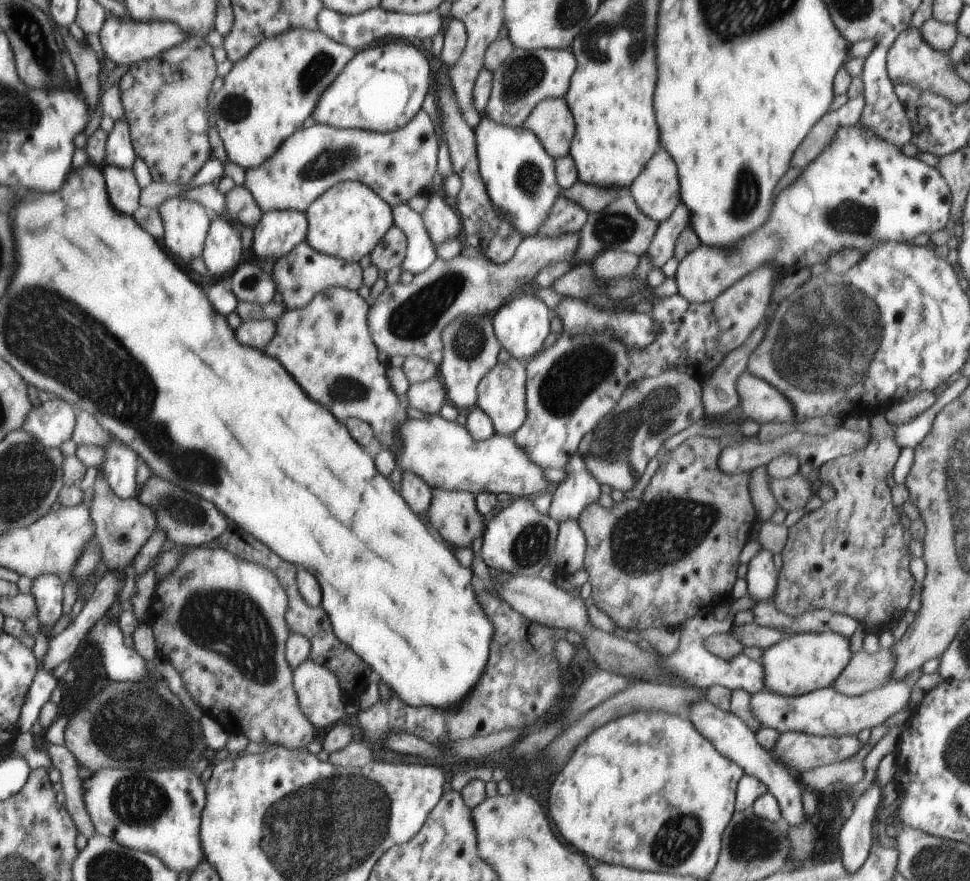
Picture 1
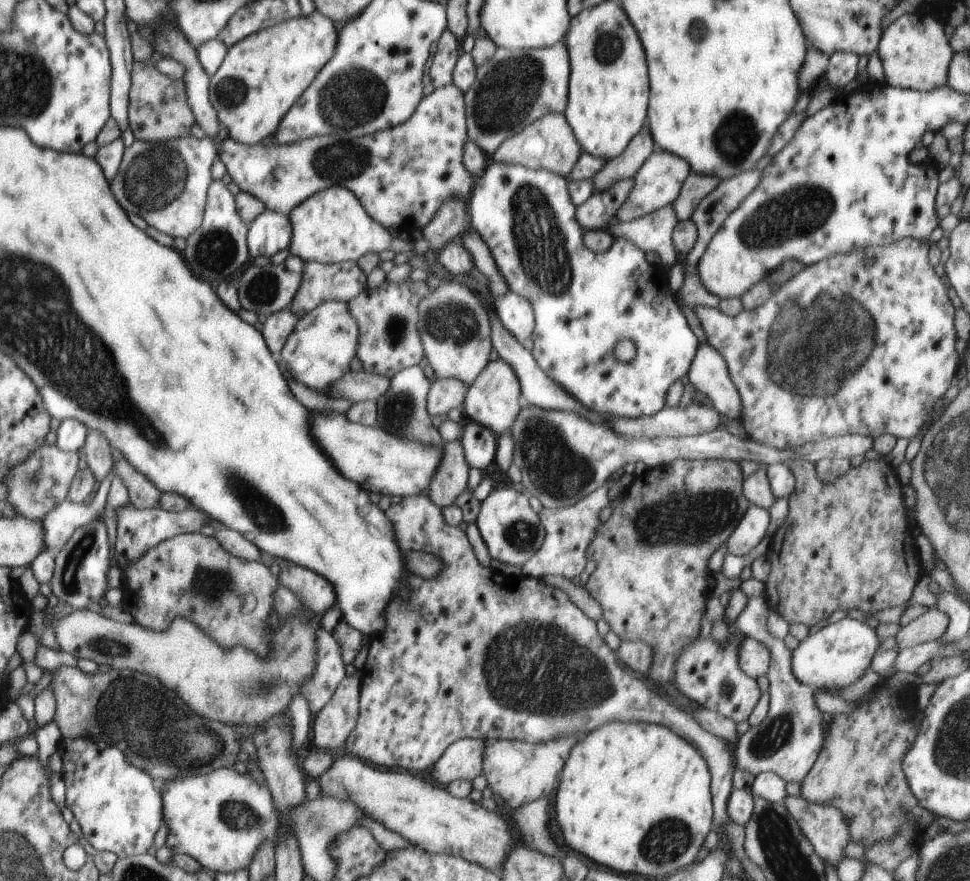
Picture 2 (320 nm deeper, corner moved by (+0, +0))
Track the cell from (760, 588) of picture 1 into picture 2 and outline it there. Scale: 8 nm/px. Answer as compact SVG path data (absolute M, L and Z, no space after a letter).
M750 504L740 524L728 538L728 553L742 557L756 548L767 535L769 522L769 510Z

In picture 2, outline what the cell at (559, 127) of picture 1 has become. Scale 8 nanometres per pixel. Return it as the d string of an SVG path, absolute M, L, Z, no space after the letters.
M552 112L538 118L533 124L526 126L515 136L504 140L503 144L493 153L495 162L504 164L520 164L530 169L550 170L560 176L568 176L574 168L574 164L583 153L576 140L574 132L568 124L564 113Z

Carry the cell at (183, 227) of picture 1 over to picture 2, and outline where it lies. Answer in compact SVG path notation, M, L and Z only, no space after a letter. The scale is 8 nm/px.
M190 133L190 136L170 140L167 143L149 143L135 140L130 148L125 148L118 174L110 182L110 188L112 188L118 204L126 212L140 214L156 230L160 230L164 234L170 234L174 238L186 240L202 224L208 188L213 182L211 169L217 158L216 147L207 135L204 138L196 138Z

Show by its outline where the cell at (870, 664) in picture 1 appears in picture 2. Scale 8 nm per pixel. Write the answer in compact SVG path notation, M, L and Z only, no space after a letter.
M937 607L930 608L926 614L912 619L900 628L895 636L898 646L896 650L900 654L902 649L914 648L940 639L946 632L948 623L949 617L944 612Z

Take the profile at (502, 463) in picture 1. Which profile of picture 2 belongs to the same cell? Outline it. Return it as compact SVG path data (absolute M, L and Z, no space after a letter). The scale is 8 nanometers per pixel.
M312 412L310 434L316 440L316 444L320 444L322 452L328 458L332 458L332 464L340 470L342 476L360 484L368 492L378 492L384 496L421 495L424 490L430 488L438 464L444 458L444 443L432 446L432 444L420 444L416 440L402 440L400 436L394 436L380 426L352 423L346 420L345 414L334 414L334 412Z

